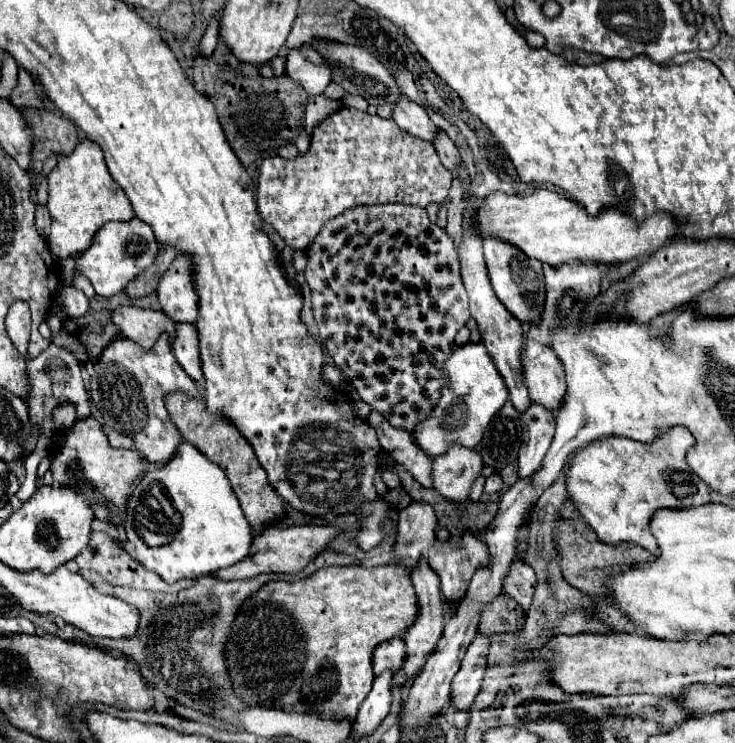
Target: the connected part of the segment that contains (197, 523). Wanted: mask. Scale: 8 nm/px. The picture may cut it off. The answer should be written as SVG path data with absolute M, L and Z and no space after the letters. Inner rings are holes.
M182 443L172 461L158 467L154 473L148 471L138 481L128 503L126 537L134 545L134 557L138 563L158 573L166 583L176 583L178 579L198 579L216 573L250 557L254 533L242 515L238 497L234 495L226 473L206 459L194 445ZM140 527L170 533L172 541L160 547L150 547L142 539Z

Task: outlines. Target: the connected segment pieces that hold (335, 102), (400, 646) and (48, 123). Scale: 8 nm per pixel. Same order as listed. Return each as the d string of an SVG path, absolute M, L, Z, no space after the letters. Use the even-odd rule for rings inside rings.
M318 95L314 99L310 99L310 107L306 109L306 129L312 135L314 127L318 127L328 115L336 113L338 109L342 109L342 101L340 99L330 99L326 95Z
M394 637L394 639L388 639L386 643L380 643L374 651L374 673L380 675L382 671L398 671L404 663L404 659L408 657L408 649L406 649L406 643L404 639L400 637Z
M26 109L22 115L30 123L38 141L32 161L46 161L52 155L70 155L80 143L76 125L66 117L58 117L42 109Z

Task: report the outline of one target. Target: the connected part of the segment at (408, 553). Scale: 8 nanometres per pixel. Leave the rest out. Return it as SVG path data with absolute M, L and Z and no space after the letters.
M412 501L406 509L398 513L398 535L394 545L394 555L404 565L416 565L418 559L436 541L438 519L428 503Z

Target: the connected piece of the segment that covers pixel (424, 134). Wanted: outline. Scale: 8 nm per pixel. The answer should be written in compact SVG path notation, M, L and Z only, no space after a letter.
M404 95L394 105L394 121L402 129L406 129L410 135L414 135L422 141L434 143L436 137L438 137L438 127L430 121L428 113L420 105L416 105L414 101L406 99Z

